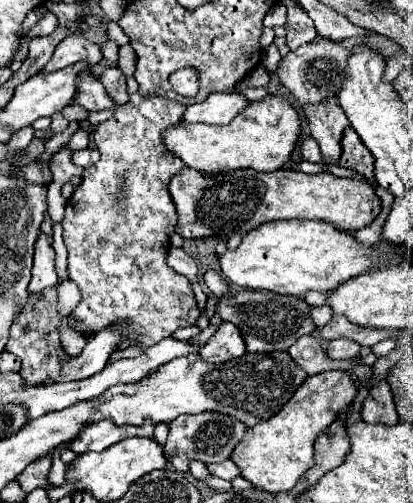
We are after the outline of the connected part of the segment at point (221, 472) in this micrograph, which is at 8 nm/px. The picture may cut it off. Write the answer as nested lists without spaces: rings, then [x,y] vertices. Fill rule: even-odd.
[[[226,459],[226,461],[222,461],[222,463],[210,463],[210,465],[208,465],[208,471],[210,471],[212,475],[222,477],[222,479],[228,479],[228,481],[240,475],[240,469],[238,469],[230,459]]]

